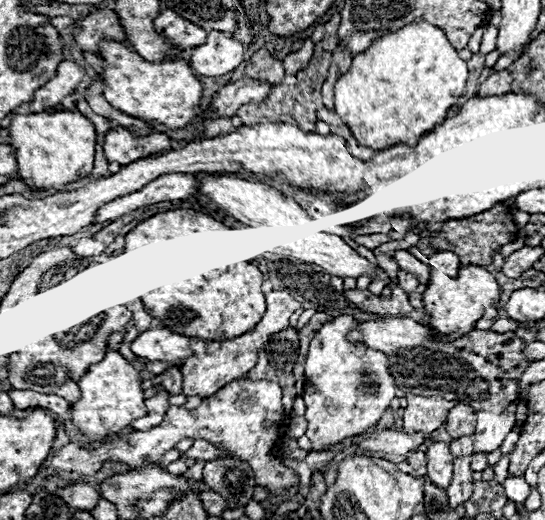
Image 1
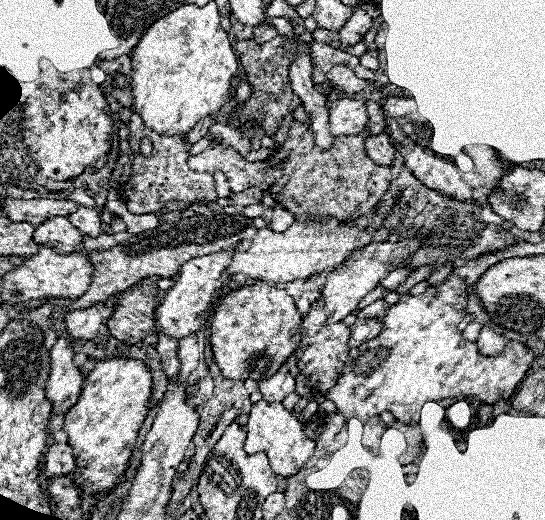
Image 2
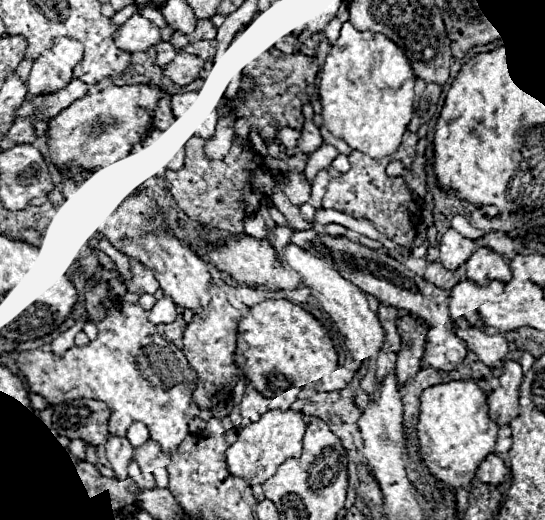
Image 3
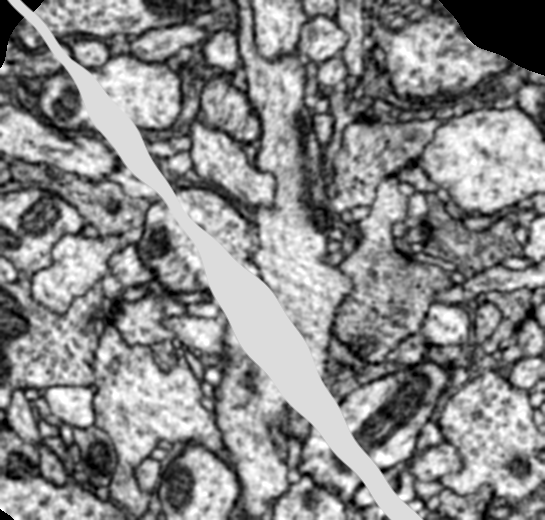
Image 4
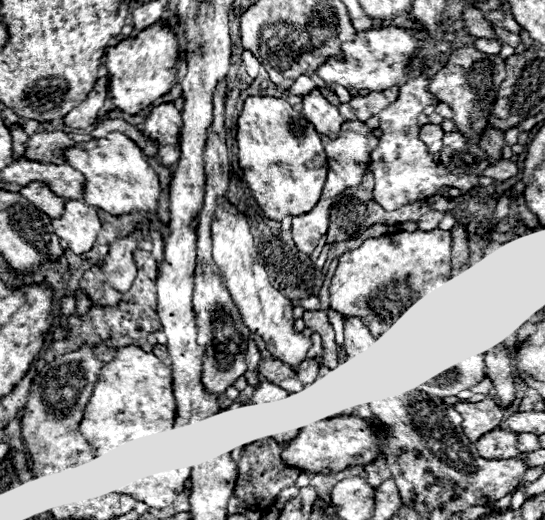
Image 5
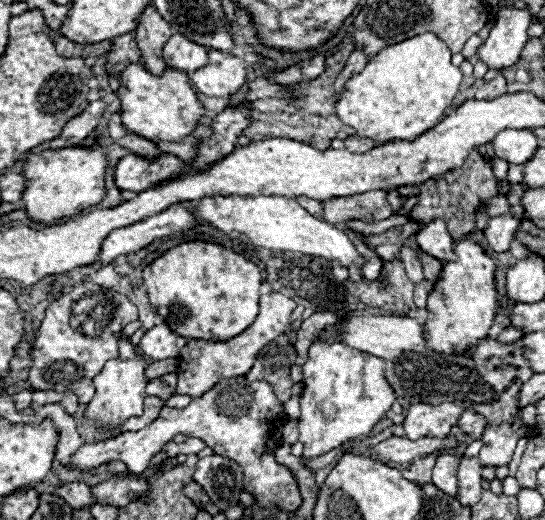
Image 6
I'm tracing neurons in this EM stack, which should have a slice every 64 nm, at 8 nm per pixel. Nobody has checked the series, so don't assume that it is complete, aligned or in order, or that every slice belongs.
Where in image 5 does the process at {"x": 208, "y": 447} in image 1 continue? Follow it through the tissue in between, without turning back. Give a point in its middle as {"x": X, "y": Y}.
{"x": 431, "y": 134}

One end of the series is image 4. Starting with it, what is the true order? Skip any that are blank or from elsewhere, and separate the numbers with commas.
4, 2, 3, 6, 1, 5

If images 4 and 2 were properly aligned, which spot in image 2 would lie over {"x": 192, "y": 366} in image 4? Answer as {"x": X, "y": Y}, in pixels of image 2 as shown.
{"x": 374, "y": 304}

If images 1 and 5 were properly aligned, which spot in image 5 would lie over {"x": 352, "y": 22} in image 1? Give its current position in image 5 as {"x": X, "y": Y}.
{"x": 63, "y": 372}

